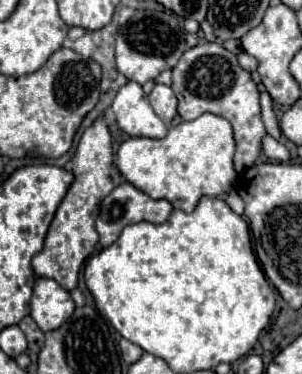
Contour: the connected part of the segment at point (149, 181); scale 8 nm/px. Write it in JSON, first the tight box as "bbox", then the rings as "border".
{"bbox":[115,114,237,212],"border":[[[203,114],[191,122],[181,122],[161,140],[129,138],[115,156],[115,168],[137,190],[153,200],[169,200],[175,210],[193,212],[203,196],[221,196],[235,190],[237,172],[233,168],[233,130],[231,124],[213,114]]]}

